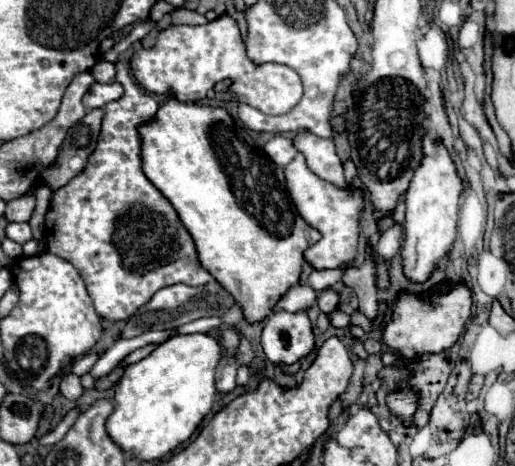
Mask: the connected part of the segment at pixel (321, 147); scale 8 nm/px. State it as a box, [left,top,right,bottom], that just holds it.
[294,131,348,189]

